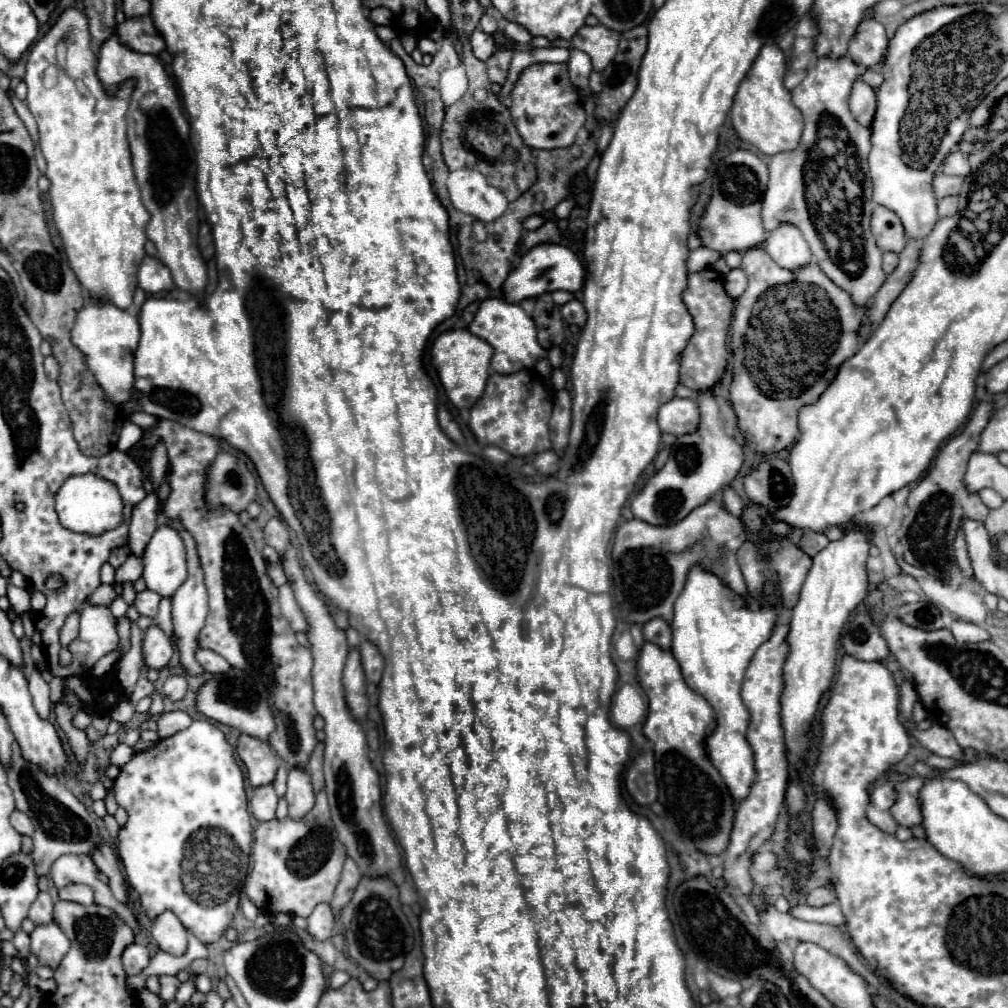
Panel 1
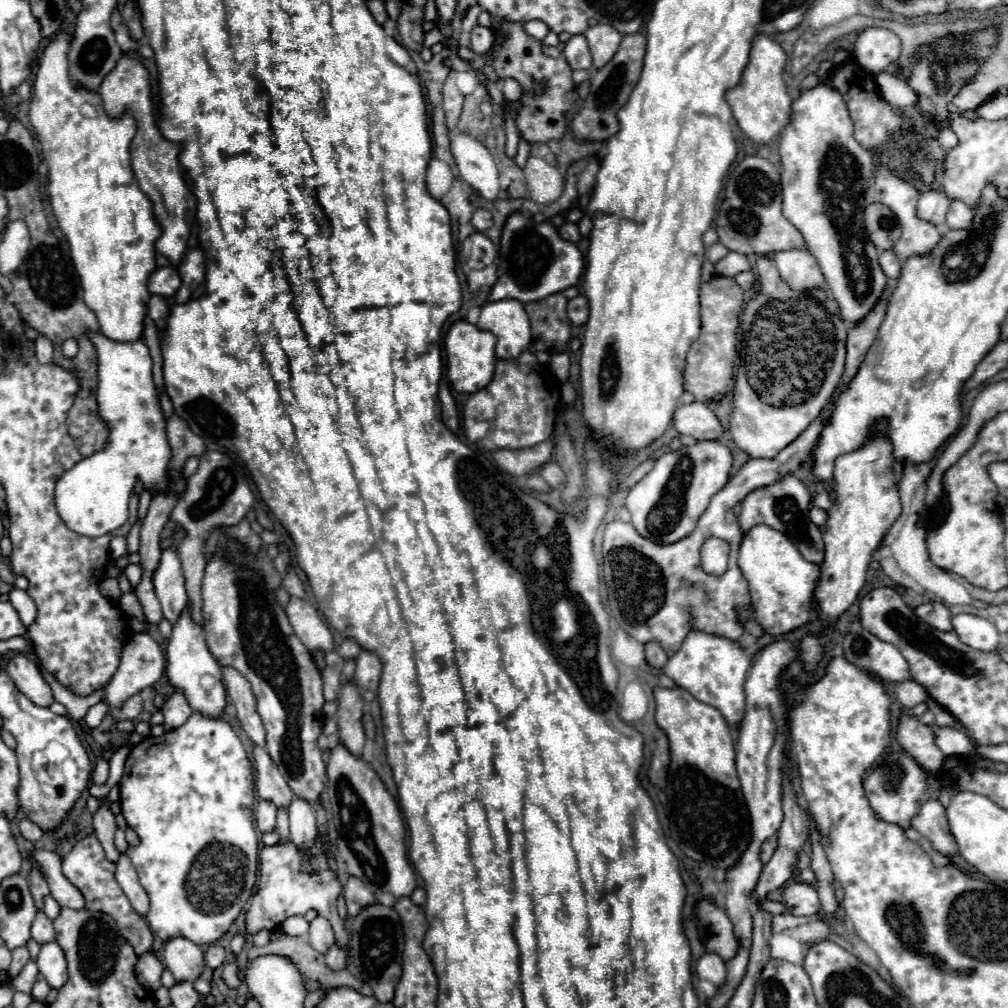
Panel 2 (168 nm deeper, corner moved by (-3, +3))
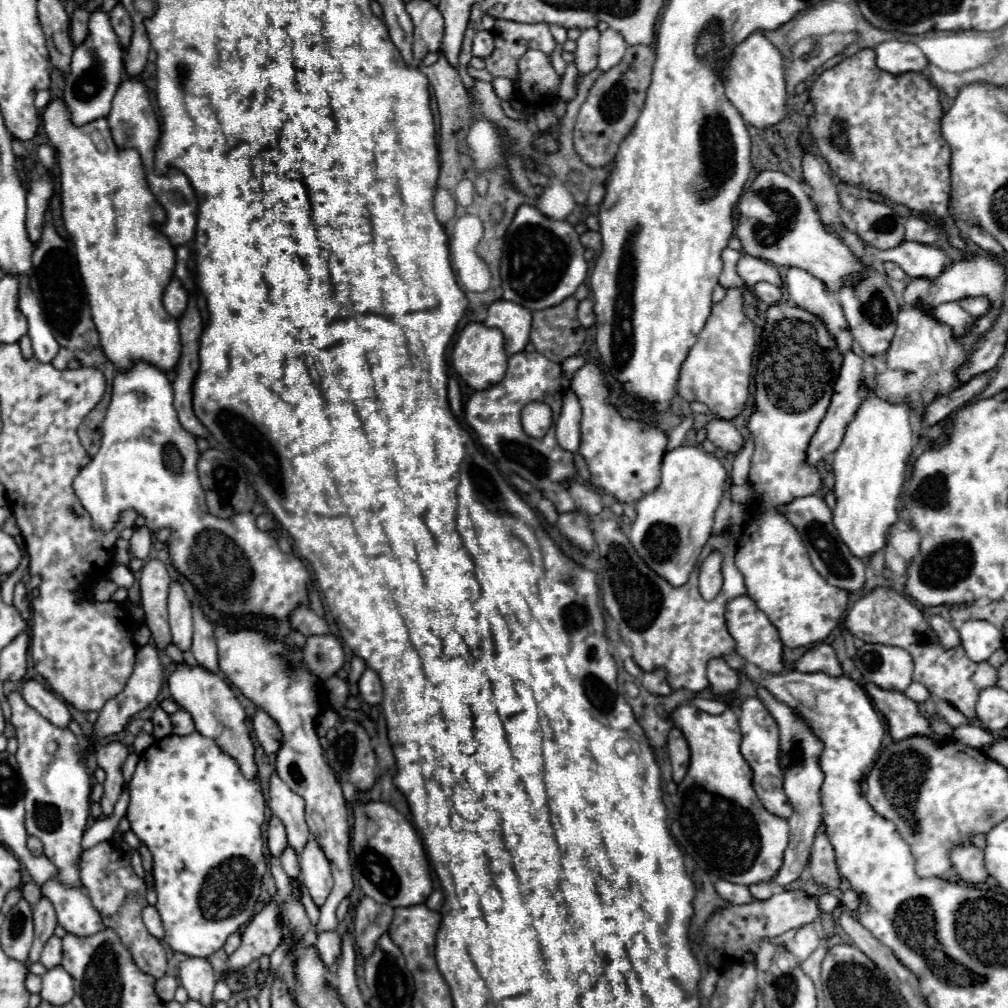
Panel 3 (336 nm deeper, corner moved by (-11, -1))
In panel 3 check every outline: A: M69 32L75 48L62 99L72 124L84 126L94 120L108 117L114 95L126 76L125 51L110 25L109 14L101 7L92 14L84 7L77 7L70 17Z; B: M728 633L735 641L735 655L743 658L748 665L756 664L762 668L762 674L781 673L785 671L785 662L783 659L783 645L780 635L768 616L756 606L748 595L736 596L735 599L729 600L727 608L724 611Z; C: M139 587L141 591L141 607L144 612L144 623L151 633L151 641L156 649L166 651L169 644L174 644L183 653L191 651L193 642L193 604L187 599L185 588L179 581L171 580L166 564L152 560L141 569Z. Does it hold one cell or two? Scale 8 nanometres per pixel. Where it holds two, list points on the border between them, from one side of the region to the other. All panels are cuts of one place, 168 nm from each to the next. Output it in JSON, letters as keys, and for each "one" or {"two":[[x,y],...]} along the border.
{"A":{"two":[[91,14],[87,25],[88,33],[85,39],[75,47]]},"B":"one","C":{"two":[[173,581],[168,588],[166,601],[171,642]]}}

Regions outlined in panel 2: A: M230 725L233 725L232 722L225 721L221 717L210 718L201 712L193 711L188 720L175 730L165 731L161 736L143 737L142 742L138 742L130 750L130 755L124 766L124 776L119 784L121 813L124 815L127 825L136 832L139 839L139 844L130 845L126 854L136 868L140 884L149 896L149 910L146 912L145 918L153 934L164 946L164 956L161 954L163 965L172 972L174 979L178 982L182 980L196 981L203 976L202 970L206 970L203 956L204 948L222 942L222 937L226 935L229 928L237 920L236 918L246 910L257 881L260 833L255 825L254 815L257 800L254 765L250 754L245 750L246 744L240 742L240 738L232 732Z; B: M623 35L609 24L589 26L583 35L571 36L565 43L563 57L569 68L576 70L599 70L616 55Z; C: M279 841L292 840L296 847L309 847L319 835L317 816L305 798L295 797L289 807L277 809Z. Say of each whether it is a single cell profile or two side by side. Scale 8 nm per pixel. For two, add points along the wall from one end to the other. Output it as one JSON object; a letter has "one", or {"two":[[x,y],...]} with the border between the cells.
{"A":{"two":[[161,942],[177,935],[183,935],[203,948]]},"B":{"two":[[583,35],[590,52],[593,69]]},"C":{"two":[[287,807],[288,823],[289,838]]}}

